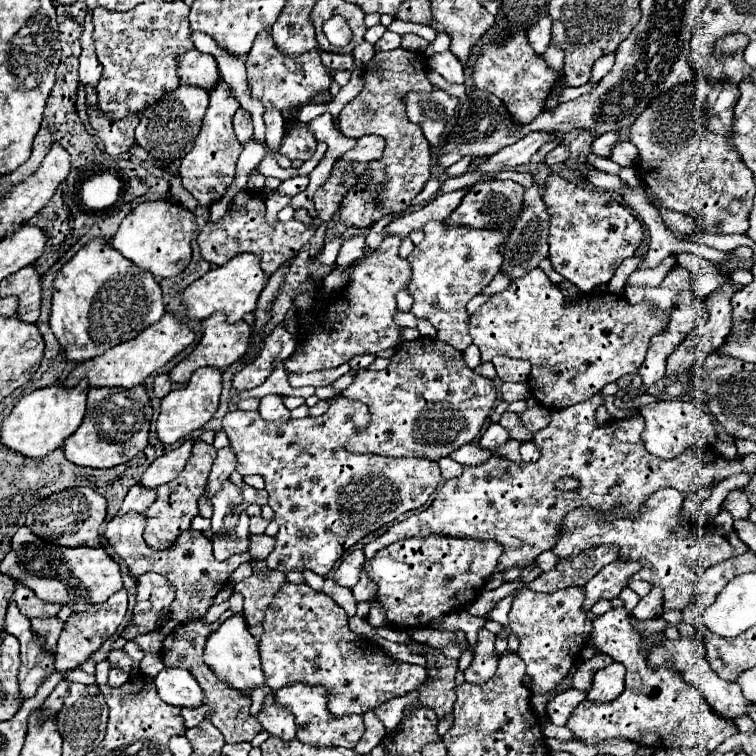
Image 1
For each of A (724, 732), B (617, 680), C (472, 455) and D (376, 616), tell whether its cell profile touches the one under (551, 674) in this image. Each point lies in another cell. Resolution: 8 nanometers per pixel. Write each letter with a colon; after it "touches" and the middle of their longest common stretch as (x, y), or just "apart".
A: touches (590, 631)
B: apart
C: apart
D: apart

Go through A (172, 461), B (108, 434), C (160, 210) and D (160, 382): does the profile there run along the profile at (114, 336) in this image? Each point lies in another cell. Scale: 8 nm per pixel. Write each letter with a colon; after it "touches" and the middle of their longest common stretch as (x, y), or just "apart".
A: apart
B: apart
C: touches (132, 261)
D: apart

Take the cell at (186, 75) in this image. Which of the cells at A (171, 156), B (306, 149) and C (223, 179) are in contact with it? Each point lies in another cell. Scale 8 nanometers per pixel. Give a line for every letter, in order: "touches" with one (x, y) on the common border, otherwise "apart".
A: touches (195, 86)
B: apart
C: touches (214, 85)

